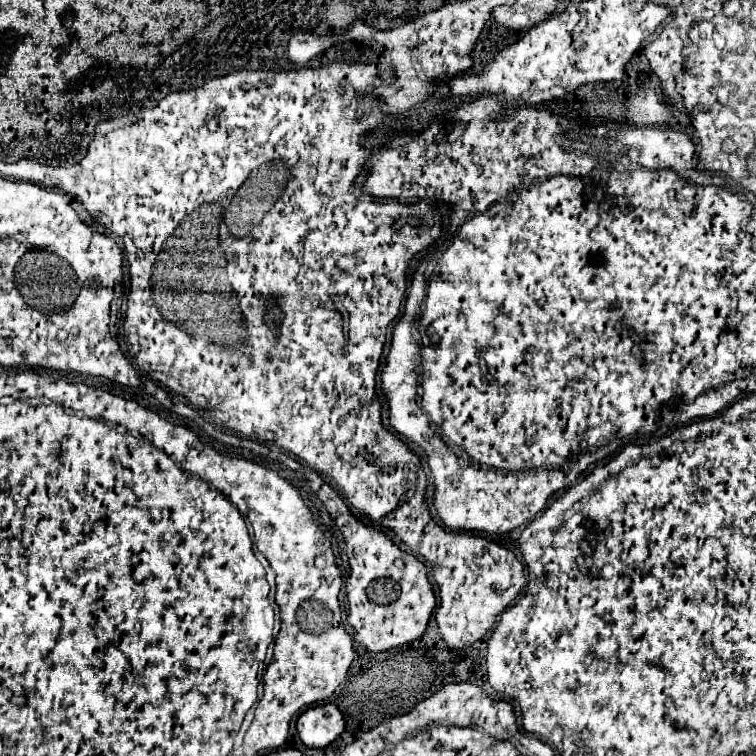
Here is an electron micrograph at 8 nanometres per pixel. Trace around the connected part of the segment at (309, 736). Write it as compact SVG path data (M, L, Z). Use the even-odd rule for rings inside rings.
M334 704L314 706L300 714L296 728L304 746L326 748L344 732L344 718Z

